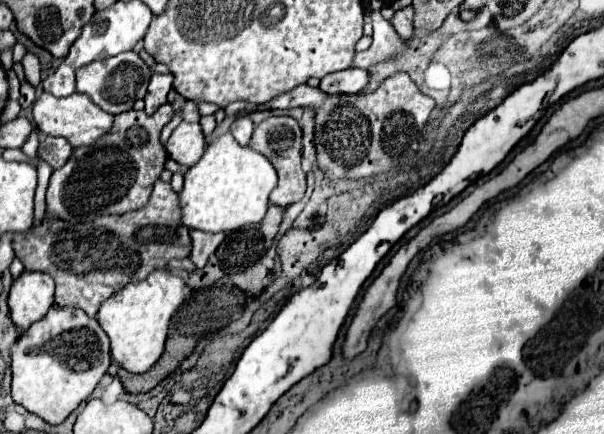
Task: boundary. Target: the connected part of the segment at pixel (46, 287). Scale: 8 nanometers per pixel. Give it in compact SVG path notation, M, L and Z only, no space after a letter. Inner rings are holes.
M23 271L9 289L9 315L23 333L31 323L39 321L53 305L55 285L51 275L41 271Z

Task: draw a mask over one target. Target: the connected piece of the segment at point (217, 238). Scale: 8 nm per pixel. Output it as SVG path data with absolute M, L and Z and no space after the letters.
M191 229L191 253L189 259L197 269L203 269L207 263L207 257L215 253L219 243L223 241L223 233L205 233L205 231L195 231Z

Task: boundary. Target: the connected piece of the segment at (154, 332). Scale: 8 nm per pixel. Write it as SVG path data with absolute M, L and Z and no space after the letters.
M155 269L145 281L125 285L101 305L97 321L111 339L111 357L119 367L129 373L145 373L155 365L163 353L169 321L185 299L183 287L185 283L181 277L167 269Z

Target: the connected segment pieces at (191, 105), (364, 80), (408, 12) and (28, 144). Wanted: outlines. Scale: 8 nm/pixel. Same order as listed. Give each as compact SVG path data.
M187 100L187 103L185 103L185 109L183 109L182 115L183 120L187 122L197 123L201 118L201 115L199 115L199 109L197 109L197 103L189 100Z
M345 69L345 71L339 71L339 73L331 73L327 77L321 79L319 83L319 89L323 93L345 93L345 95L351 95L351 93L359 93L367 87L369 83L369 73L365 69Z
M403 7L403 9L395 11L395 15L391 19L395 33L405 41L413 35L413 23L411 21L413 21L413 9L411 7Z
M33 129L21 149L23 149L29 157L35 157L35 155L37 155L37 143L39 143L39 129Z

